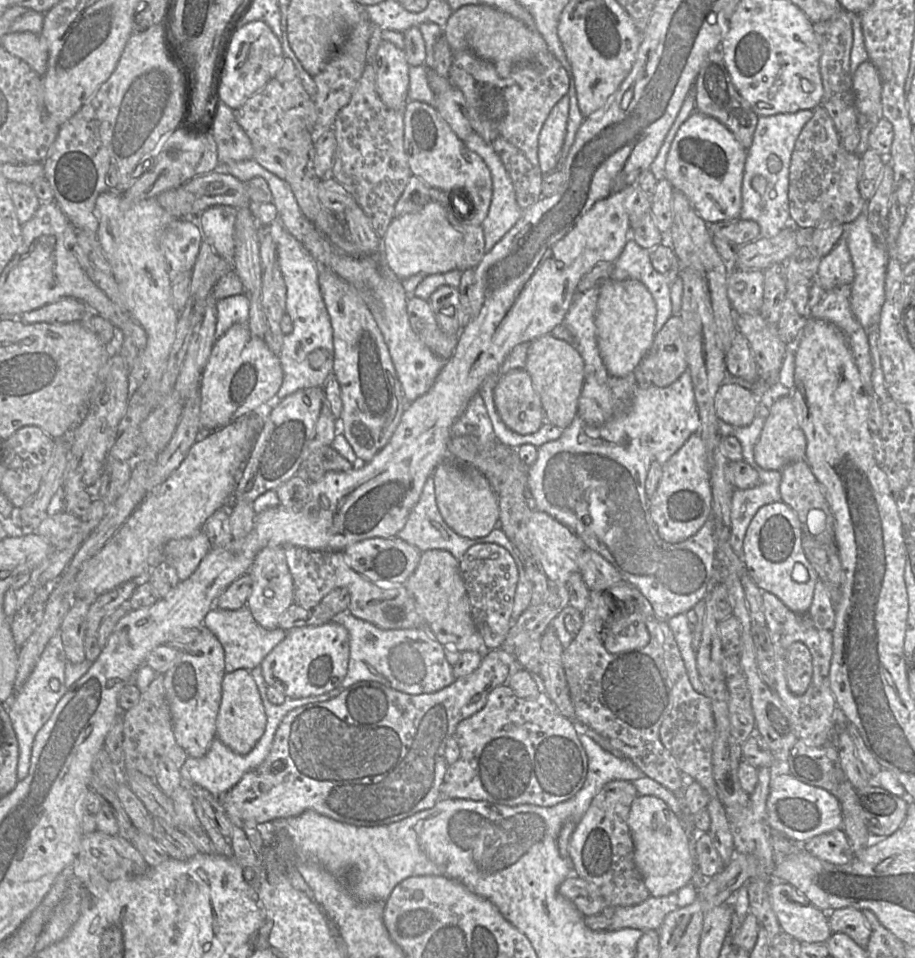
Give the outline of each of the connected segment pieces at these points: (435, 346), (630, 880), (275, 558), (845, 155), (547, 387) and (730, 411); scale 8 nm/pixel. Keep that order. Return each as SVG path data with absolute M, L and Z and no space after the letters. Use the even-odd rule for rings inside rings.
M409 296L406 310L418 338L440 359L448 361L454 353L458 335L445 333L438 325L428 300Z
M613 780L606 783L592 800L570 840L569 860L573 874L595 886L605 899L607 909L638 905L650 896L634 861L634 843L628 826L631 805L637 796L638 793L633 782Z
M267 546L254 558L248 575L252 579L252 591L246 602L255 621L265 629L278 628L279 619L285 610L294 603L294 586L283 546Z
M819 106L802 128L791 155L789 169L789 215L790 224L797 228L815 228L820 223L839 222L847 226L865 210L866 200L858 189L861 174L861 158L855 152L848 152L841 144L841 137L827 111Z
M551 334L533 340L527 351L526 371L540 397L545 421L564 430L577 415L578 400L585 379L585 363L575 345Z
M722 384L715 397L718 419L736 427L748 426L756 416L758 396L736 384Z

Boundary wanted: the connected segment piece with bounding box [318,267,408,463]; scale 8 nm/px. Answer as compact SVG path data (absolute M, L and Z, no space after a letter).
M321 268L318 274L318 283L325 303L327 312L330 317L330 322L333 330L333 374L337 379L340 389L341 389L341 400L342 400L342 411L339 418L339 429L338 432L343 434L350 446L352 447L356 456L363 462L367 463L373 459L373 457L388 443L391 436L393 435L395 429L397 428L404 410L407 407L407 401L404 396L401 383L397 377L396 370L392 363L388 348L384 342L383 336L374 321L370 310L368 309L366 303L361 298L357 290L353 285L347 281L341 279L337 274L329 270L328 268Z

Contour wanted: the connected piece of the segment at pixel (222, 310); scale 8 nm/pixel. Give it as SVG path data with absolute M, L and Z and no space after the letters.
M245 294L233 295L217 300L215 338L221 337L236 323L247 323L249 317L249 305L249 299Z

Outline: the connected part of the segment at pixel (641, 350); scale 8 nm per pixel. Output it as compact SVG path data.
M609 278L600 286L595 315L596 338L600 356L610 376L624 378L637 368L653 343L656 314L653 296L642 282L634 279L615 281Z

